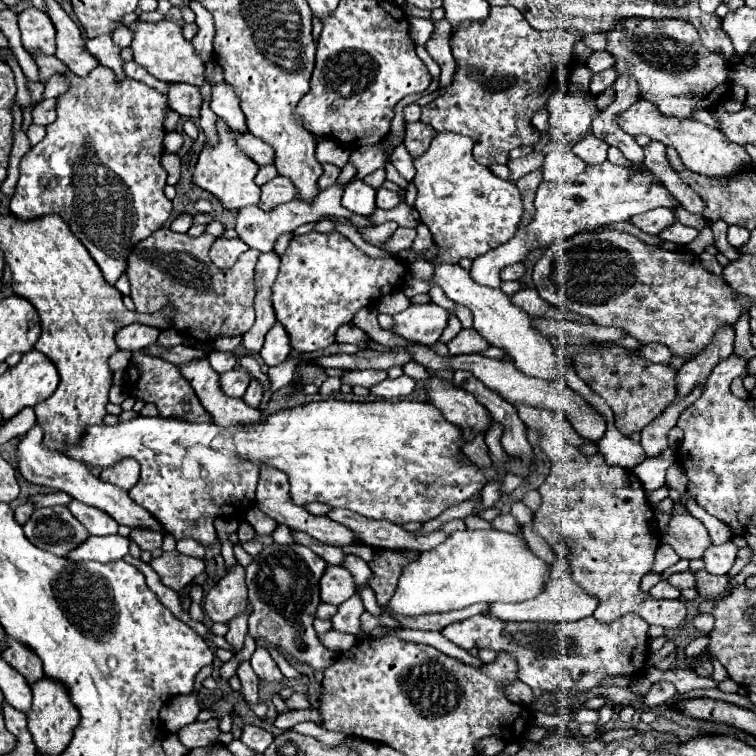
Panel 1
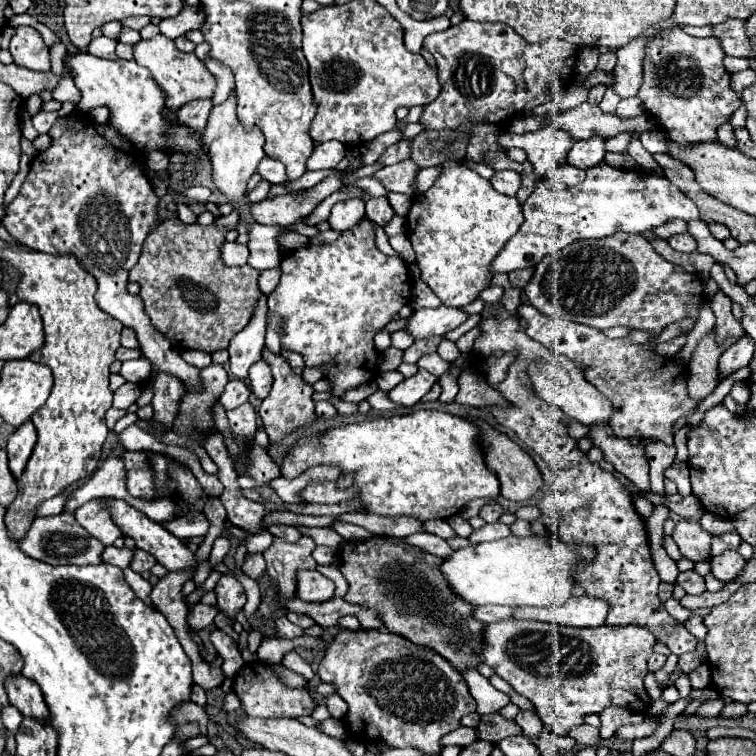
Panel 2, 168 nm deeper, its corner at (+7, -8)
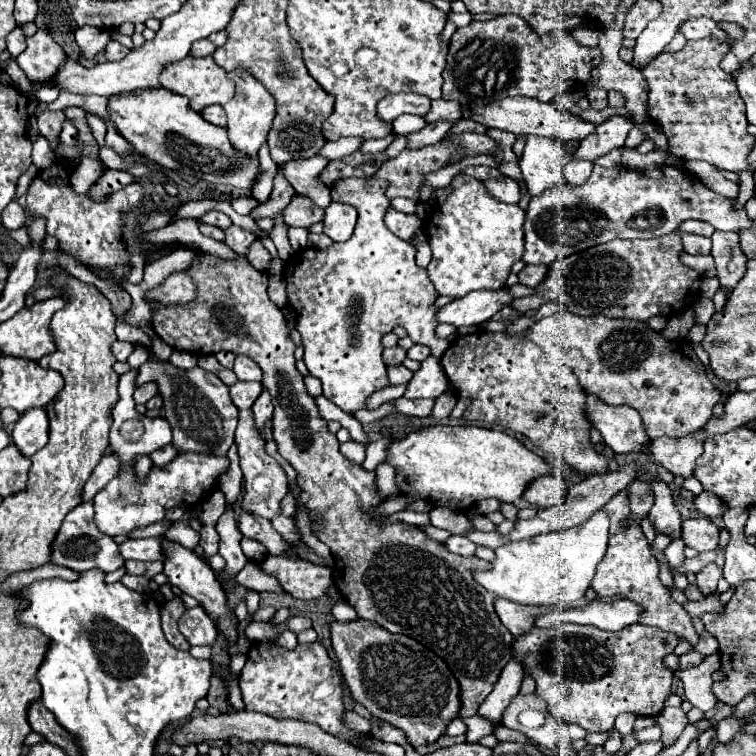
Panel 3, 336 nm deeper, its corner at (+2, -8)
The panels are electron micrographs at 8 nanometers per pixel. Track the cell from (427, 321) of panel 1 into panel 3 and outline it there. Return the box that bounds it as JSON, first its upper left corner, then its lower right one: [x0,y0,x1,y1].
[438,288,512,326]

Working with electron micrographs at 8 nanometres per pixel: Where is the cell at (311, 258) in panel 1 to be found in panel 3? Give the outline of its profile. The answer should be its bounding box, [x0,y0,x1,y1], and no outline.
[284,176,450,412]

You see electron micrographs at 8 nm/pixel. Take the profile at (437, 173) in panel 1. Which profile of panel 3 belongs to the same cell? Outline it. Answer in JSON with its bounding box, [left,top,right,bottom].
[426,174,524,298]

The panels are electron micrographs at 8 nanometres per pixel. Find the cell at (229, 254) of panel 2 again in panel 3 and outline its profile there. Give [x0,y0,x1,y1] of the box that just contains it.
[248,240,272,272]

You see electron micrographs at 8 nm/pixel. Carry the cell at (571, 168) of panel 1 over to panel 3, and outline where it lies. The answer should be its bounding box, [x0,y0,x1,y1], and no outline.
[564,160,592,184]

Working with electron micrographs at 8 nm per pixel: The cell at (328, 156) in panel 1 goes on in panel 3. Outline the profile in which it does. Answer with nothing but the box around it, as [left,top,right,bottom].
[320,138,362,160]

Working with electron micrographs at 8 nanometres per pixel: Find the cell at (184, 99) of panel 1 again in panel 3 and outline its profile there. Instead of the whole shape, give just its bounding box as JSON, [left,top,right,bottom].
[202,106,226,126]

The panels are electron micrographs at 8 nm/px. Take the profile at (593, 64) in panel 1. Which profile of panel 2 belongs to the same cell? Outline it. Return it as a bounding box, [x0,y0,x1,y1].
[597,52,617,72]

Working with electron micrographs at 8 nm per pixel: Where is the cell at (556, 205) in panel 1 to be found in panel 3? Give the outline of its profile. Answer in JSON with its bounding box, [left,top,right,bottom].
[522,166,752,266]

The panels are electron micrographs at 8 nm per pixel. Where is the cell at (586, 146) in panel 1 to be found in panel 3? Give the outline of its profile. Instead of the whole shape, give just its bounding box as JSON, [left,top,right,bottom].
[576,116,634,162]

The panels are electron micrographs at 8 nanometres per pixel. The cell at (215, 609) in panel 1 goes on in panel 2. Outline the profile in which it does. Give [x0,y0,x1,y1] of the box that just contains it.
[187,604,217,630]

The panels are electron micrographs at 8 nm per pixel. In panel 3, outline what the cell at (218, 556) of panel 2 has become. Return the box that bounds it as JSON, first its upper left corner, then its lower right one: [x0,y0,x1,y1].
[220,444,242,504]

